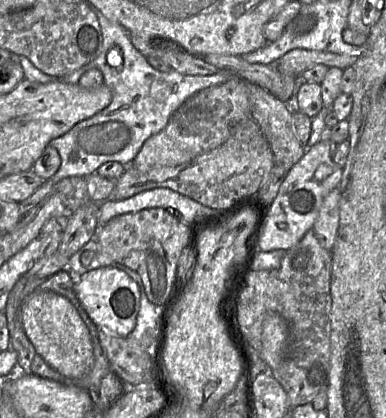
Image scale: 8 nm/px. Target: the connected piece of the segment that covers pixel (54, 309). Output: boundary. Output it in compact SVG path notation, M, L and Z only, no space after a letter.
M34 291L22 301L20 317L24 332L36 353L69 379L84 378L94 364L91 336L74 305L53 291Z

